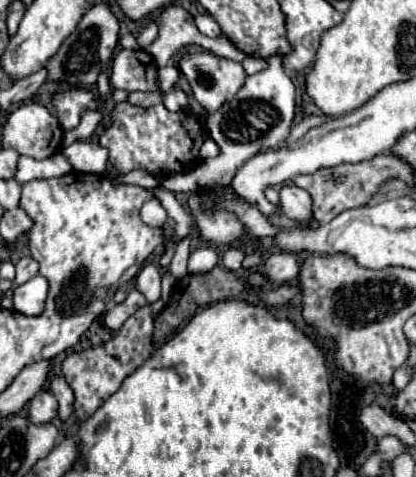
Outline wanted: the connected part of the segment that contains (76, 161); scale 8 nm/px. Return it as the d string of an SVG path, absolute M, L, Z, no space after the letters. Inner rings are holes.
M77 141L69 145L63 155L71 163L71 167L79 173L95 173L103 175L107 171L107 161L109 161L109 151L97 143L87 143L87 141Z

